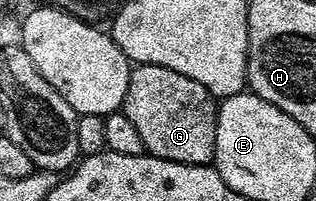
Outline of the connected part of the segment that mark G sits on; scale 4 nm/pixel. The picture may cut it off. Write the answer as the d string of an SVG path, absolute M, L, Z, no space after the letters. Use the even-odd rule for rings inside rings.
M139 64L129 76L129 88L121 113L137 127L143 149L155 158L170 162L206 166L215 161L217 140L217 99L197 80L173 72L173 68L161 68L157 64Z

